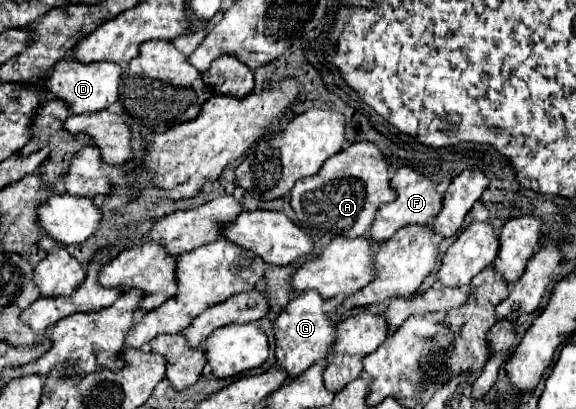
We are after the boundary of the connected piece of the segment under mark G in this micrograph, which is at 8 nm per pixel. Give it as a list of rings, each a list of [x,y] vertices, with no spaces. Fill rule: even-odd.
[[[308,290],[302,296],[288,302],[288,306],[278,314],[274,322],[274,338],[276,338],[276,364],[288,374],[288,378],[300,376],[300,372],[308,370],[318,360],[328,356],[328,350],[334,342],[336,324],[328,320],[324,314],[324,298],[316,290]]]

